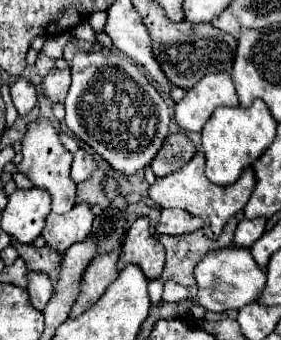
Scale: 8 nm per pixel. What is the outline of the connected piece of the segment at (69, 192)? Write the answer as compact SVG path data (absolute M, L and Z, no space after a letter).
M36 119L26 127L24 139L22 139L22 163L16 167L20 173L24 173L34 187L40 187L50 193L52 197L52 211L54 213L66 213L74 207L76 197L76 183L70 177L70 165L72 165L72 153L64 149L64 145L58 139L58 131L50 123L50 119Z

